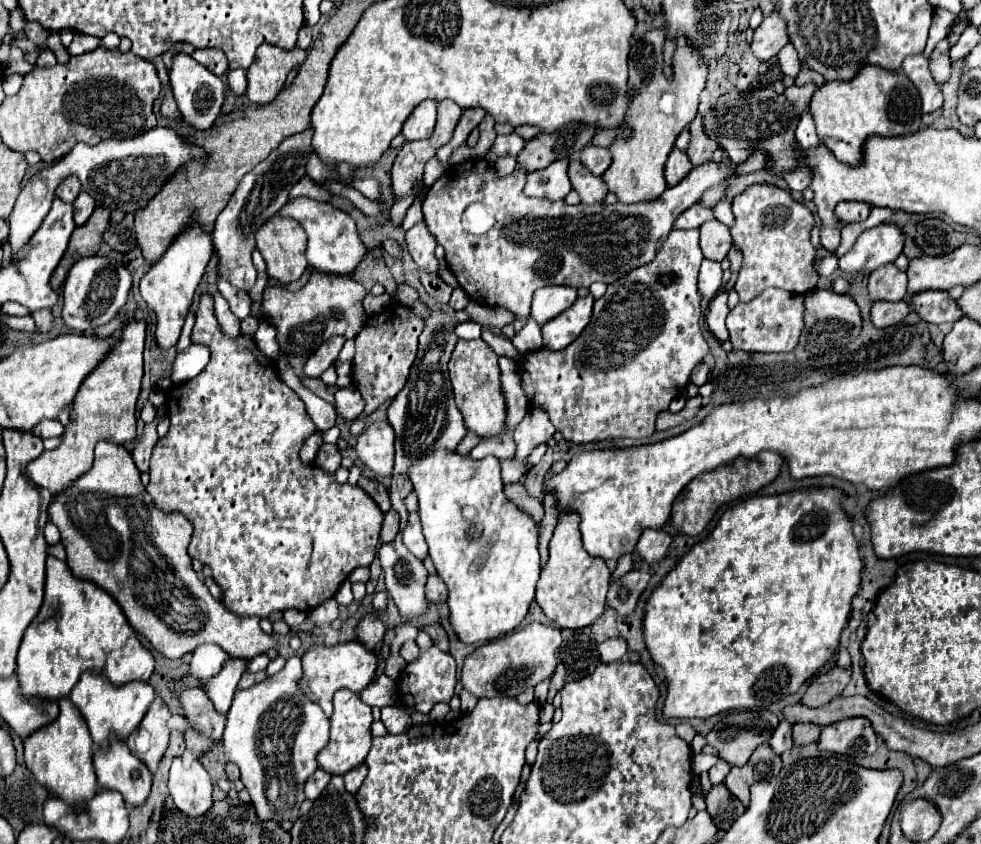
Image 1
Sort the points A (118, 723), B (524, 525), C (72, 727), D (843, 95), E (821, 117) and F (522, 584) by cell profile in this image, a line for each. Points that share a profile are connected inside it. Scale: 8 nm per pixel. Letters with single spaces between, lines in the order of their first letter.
A
B F
C
D E

